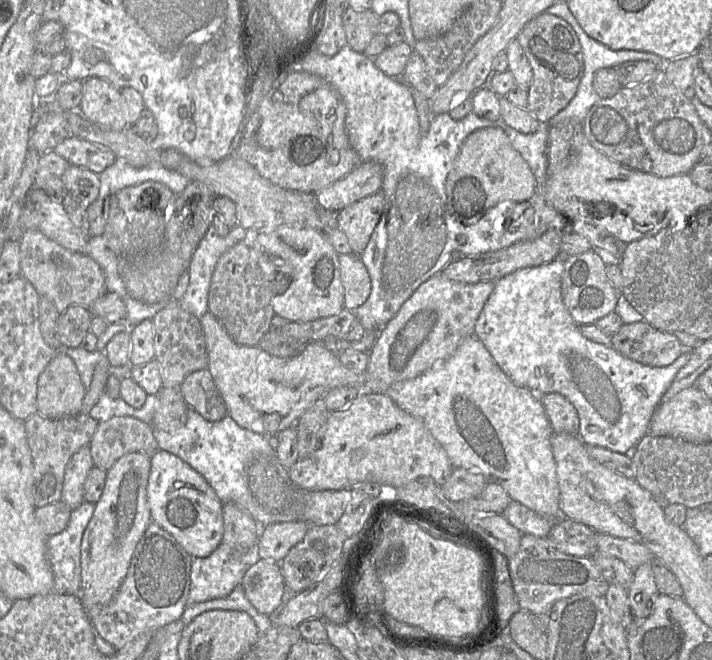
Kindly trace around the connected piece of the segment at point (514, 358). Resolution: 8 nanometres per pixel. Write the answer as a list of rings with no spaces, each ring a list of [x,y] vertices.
[[[554,260],[519,269],[495,281],[494,290],[476,321],[475,336],[515,384],[539,395],[558,393],[569,400],[577,410],[578,437],[584,444],[630,455],[643,436],[648,434],[653,412],[678,371],[688,362],[691,350],[685,350],[670,365],[653,367],[633,361],[613,347],[587,339],[564,305],[561,290],[563,272],[564,262]]]

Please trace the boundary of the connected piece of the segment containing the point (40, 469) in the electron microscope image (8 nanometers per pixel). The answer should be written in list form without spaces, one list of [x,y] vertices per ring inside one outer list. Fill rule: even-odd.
[[[38,412],[23,422],[33,461],[33,501],[42,508],[61,500],[66,467],[74,453],[90,444],[99,422],[86,413],[48,419]]]

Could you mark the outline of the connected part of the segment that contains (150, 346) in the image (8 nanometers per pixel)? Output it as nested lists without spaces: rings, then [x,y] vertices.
[[[146,319],[131,326],[131,349],[129,364],[142,366],[155,359],[154,351],[154,327],[151,319]]]

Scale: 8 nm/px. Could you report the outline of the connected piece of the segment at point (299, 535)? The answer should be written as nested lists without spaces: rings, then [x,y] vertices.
[[[303,521],[261,526],[261,535],[257,542],[259,558],[272,559],[280,563],[289,551],[305,537],[309,527],[310,525]]]

